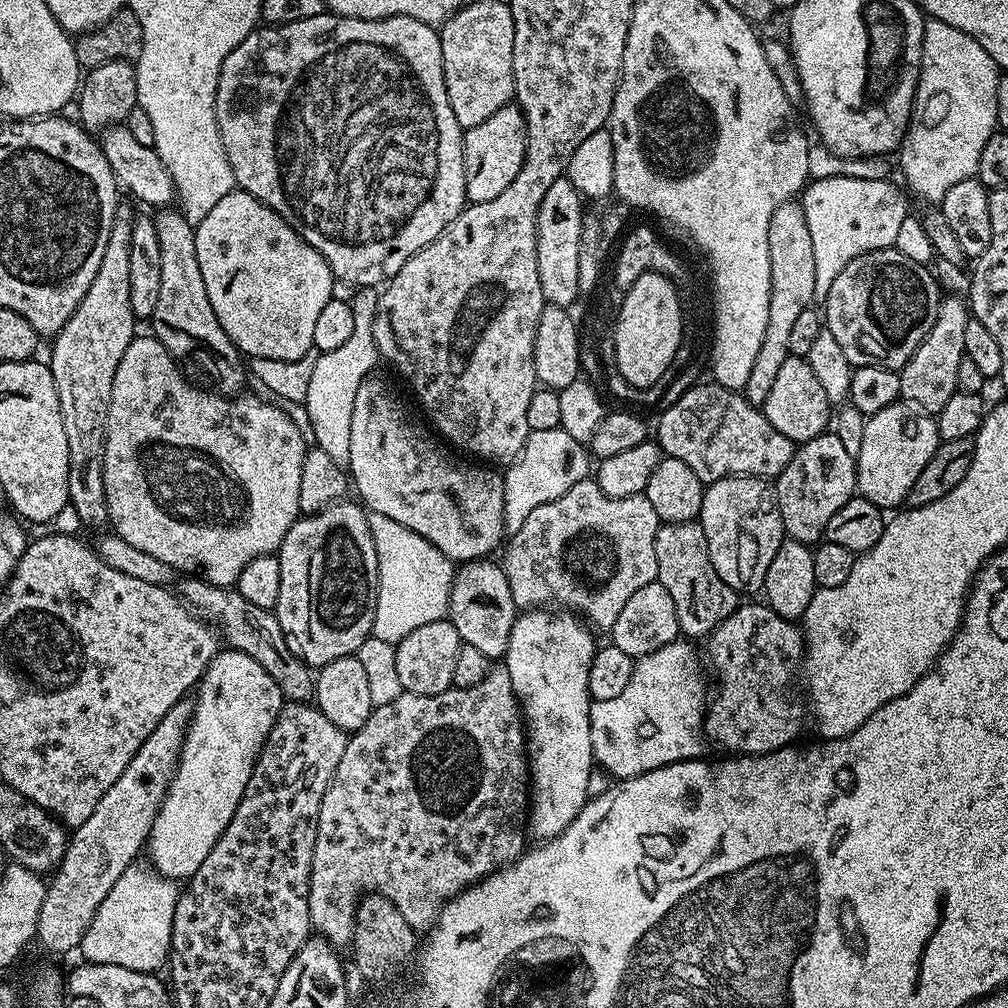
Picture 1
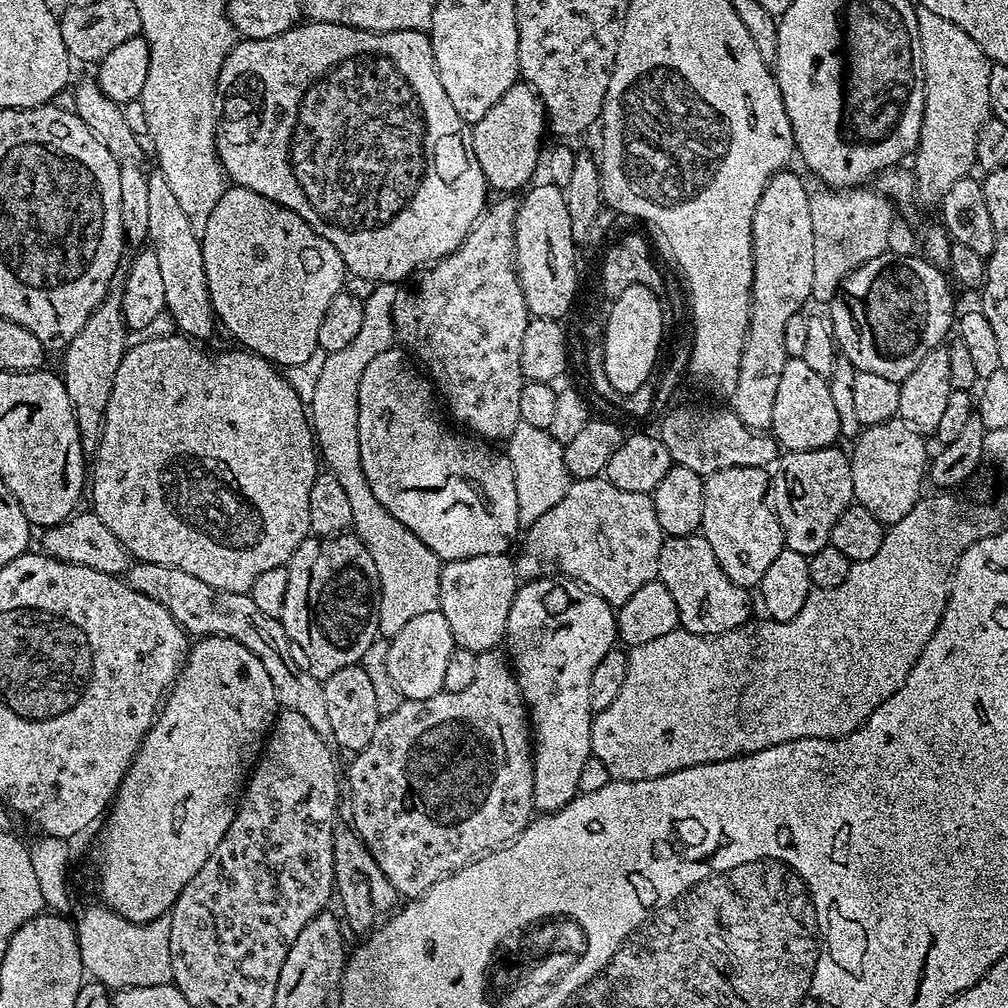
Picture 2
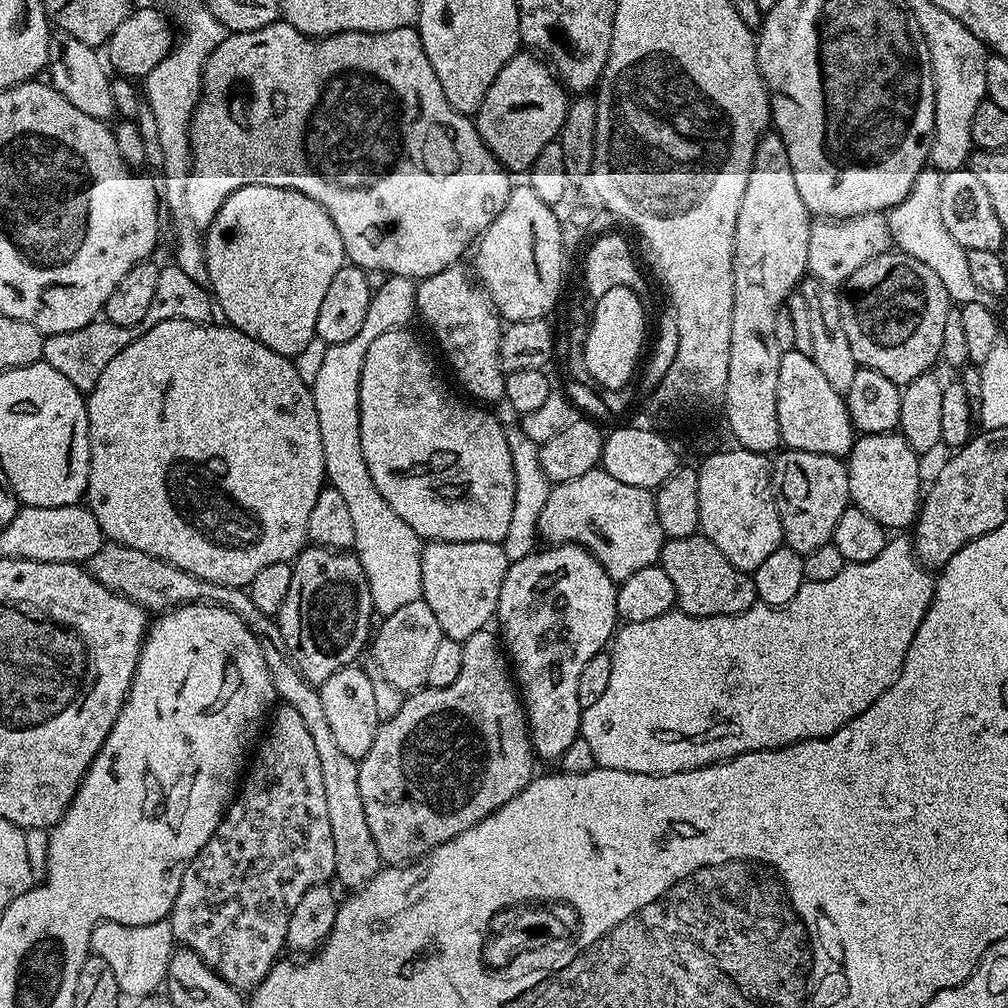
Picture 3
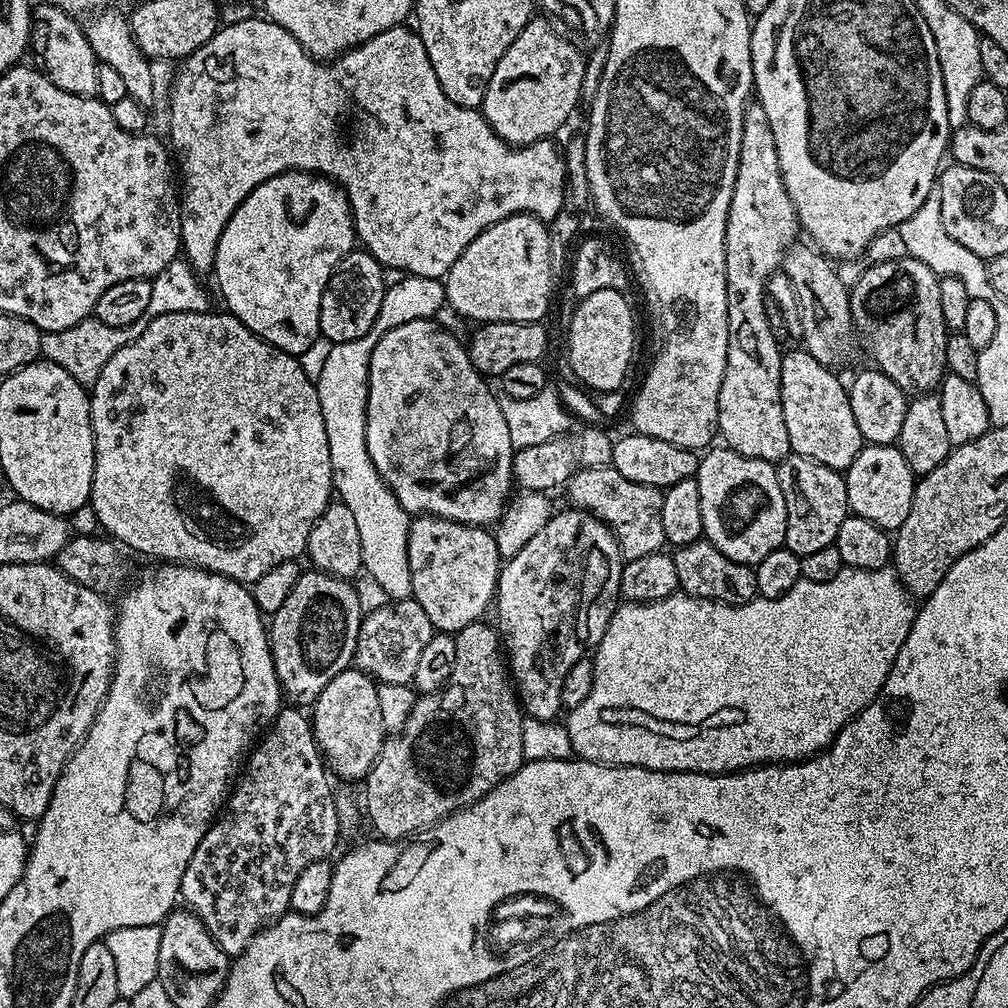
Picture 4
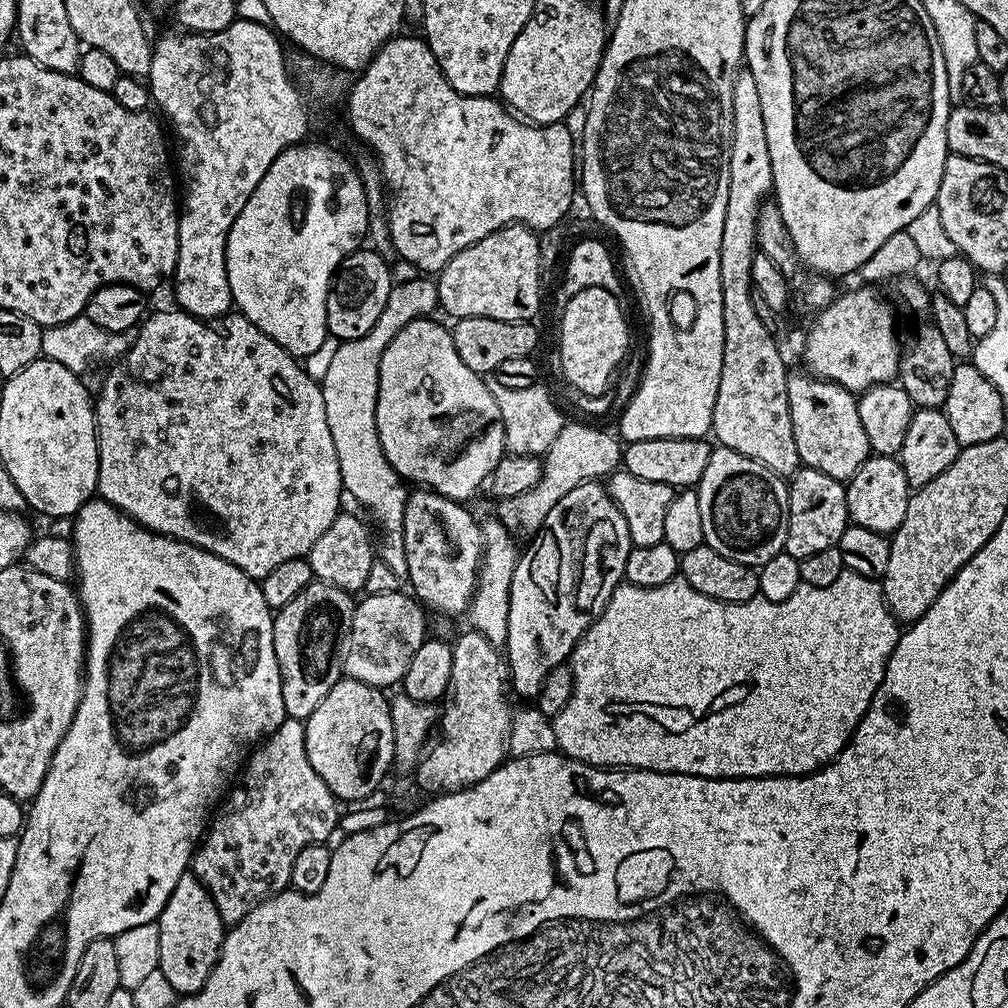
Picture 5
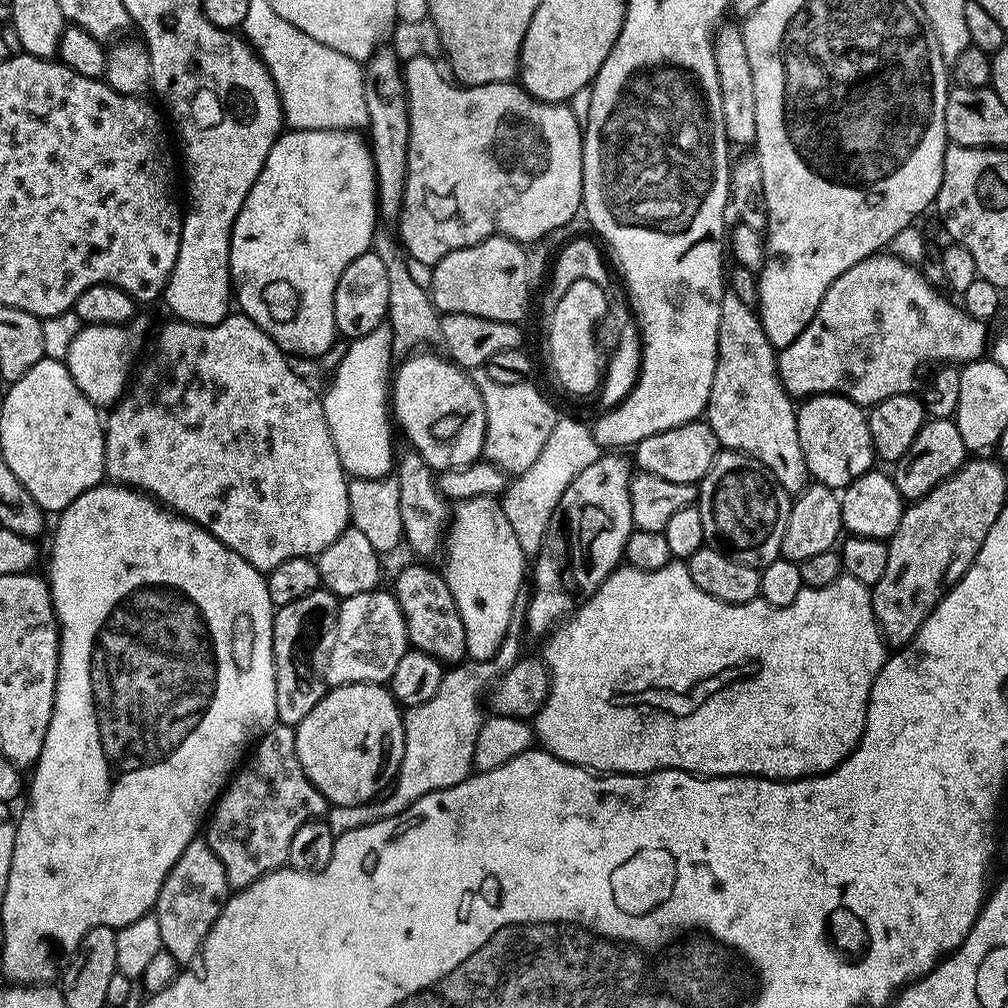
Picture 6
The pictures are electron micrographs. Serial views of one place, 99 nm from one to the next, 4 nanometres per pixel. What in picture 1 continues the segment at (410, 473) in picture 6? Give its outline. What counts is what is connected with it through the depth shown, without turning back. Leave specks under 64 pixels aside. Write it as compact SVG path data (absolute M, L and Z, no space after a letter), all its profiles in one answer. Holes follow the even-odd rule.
M491 559L469 560L461 563L455 569L452 577L452 589L448 595L448 615L454 630L458 630L461 641L482 650L482 654L488 656L489 661L496 662L508 651L508 639L510 630L514 626L518 609L514 598L510 594L510 582L506 582L506 574L499 563L491 564Z

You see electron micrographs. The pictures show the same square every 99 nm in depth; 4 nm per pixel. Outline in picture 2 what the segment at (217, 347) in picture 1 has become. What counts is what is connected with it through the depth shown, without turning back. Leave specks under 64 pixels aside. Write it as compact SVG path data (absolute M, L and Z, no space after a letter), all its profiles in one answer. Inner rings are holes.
M158 170L148 172L147 199L148 221L150 221L147 243L158 257L162 282L166 289L164 307L167 315L172 315L173 322L181 328L177 329L185 337L204 342L212 332L214 313L212 299L208 293L198 233L190 226L190 218L186 218L186 213L182 210L175 194L170 191L166 178Z

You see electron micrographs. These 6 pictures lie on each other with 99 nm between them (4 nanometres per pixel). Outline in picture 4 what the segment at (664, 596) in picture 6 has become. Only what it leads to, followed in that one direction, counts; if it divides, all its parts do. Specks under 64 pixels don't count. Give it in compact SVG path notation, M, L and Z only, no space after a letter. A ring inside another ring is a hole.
M891 567L879 568L878 570L858 570L857 568L841 568L838 575L830 578L830 582L810 582L801 578L797 584L789 590L782 598L765 600L757 598L749 604L719 604L716 600L699 600L696 596L688 596L685 592L677 591L672 596L662 598L658 602L646 602L645 604L621 603L617 607L615 614L610 618L606 626L606 634L602 634L599 644L594 649L594 655L591 657L594 666L594 686L590 694L582 702L582 706L571 709L567 713L566 727L569 732L570 742L572 743L573 753L579 759L589 760L591 764L611 764L613 766L627 766L629 768L649 768L655 772L711 772L713 774L727 774L729 772L739 772L745 768L755 768L765 764L790 764L807 760L809 756L817 755L832 743L832 739L840 733L844 727L856 719L867 704L871 704L875 696L882 690L886 678L892 669L894 658L898 658L898 650L902 650L902 642L906 642L906 634L910 634L913 622L916 621L918 608L914 603L913 597L908 595L904 589L904 584L896 577L895 571Z

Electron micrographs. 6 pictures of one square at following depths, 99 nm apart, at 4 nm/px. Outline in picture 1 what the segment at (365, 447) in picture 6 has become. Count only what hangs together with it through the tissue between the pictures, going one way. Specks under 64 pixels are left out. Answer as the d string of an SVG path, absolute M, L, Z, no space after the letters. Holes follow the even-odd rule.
M360 286L350 296L354 310L354 330L350 338L338 350L319 353L310 388L303 407L308 408L308 424L312 427L315 447L321 448L334 462L347 466L350 462L350 421L354 419L354 398L358 386L367 376L373 375L375 364L380 360L380 351L374 342L374 314L378 306L381 289L376 286ZM369 511L368 525L378 554L380 575L372 635L382 638L382 642L397 645L410 630L418 630L418 626L426 626L426 622L438 622L447 617L454 564L429 540L394 522L394 518L386 518L386 514Z

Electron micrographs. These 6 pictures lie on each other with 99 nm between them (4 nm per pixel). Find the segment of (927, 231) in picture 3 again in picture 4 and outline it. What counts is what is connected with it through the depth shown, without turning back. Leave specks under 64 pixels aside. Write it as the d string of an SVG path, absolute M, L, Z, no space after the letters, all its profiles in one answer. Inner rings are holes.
M938 184L934 185L930 190L930 194L927 195L926 202L897 228L906 245L907 255L914 257L916 261L922 261L939 277L958 278L966 287L966 292L974 300L986 301L991 304L992 300L998 299L998 294L994 290L994 286L991 286L989 282L987 263L980 256L967 250L966 246L956 242L950 234L946 234L941 220L941 200L941 188Z

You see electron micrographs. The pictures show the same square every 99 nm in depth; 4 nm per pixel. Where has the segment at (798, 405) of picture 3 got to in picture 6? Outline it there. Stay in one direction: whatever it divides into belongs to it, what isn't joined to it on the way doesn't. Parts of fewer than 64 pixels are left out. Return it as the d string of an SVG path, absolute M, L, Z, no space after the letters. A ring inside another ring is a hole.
M835 394L807 397L797 407L796 425L808 474L815 483L825 484L833 490L843 490L873 467L868 417L865 409L853 400Z

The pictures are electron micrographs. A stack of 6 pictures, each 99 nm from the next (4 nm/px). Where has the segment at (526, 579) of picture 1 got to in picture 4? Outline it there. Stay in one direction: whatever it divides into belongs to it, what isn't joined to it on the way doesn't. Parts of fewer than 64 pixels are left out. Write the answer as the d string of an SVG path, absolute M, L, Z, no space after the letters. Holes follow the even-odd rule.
M611 466L602 468L581 467L572 475L566 485L566 493L573 505L581 512L588 512L607 524L616 536L620 547L620 555L624 560L642 558L646 554L654 554L665 547L662 530L662 498L661 489L654 486L642 486L638 482L630 482L630 478L622 478L618 470Z

